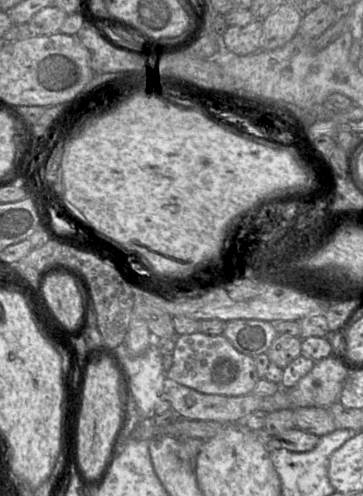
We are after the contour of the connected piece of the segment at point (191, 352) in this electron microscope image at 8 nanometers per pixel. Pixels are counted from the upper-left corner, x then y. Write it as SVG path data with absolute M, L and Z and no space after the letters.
M196 332L177 336L172 356L173 364L166 372L166 378L203 394L228 397L244 396L252 392L259 380L254 357L239 352L224 335L210 336Z

